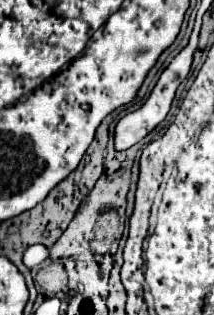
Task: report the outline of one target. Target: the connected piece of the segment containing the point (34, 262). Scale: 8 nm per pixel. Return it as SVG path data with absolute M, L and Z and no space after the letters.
M33 244L25 250L25 260L23 262L25 262L27 268L35 268L41 262L45 262L47 258L49 258L49 248L43 246L43 244Z

